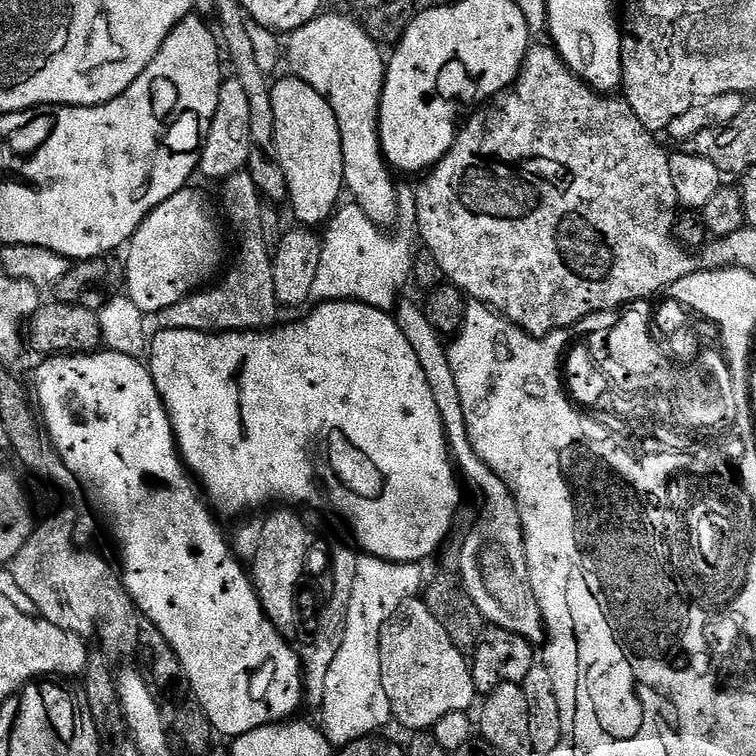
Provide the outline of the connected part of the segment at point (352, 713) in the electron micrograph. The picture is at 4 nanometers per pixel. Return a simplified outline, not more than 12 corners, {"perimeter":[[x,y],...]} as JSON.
{"perimeter":[[357,559],[342,646],[326,674],[334,746],[393,719],[380,635],[421,595],[419,563]]}

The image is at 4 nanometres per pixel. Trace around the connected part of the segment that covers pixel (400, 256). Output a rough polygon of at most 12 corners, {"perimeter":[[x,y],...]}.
{"perimeter":[[355,202],[322,232],[312,300],[395,309],[414,251]]}

